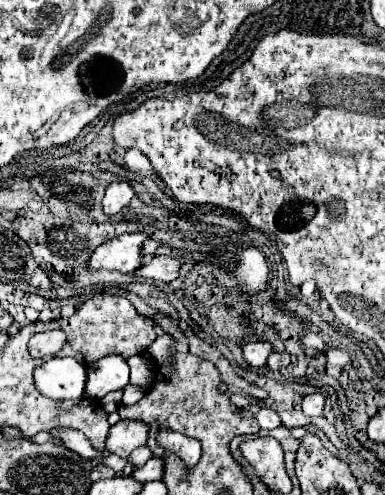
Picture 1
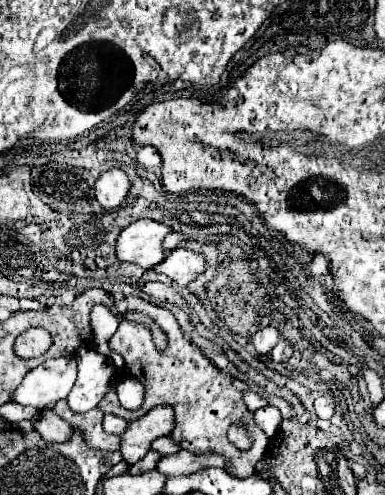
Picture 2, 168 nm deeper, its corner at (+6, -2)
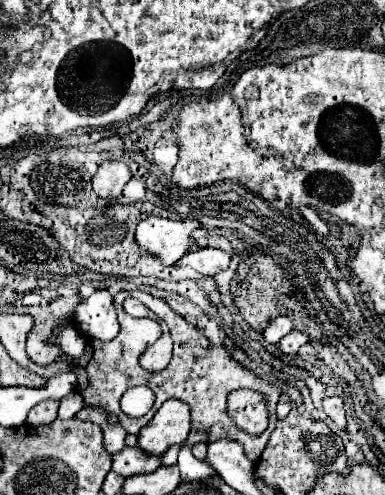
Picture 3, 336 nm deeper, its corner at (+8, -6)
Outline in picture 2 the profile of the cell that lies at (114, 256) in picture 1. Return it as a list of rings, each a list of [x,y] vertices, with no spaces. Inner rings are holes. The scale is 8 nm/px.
[[[140,219],[130,223],[120,235],[116,243],[116,255],[122,263],[134,263],[138,267],[150,269],[154,263],[160,263],[166,255],[162,249],[162,239],[170,233],[170,229],[152,219]]]

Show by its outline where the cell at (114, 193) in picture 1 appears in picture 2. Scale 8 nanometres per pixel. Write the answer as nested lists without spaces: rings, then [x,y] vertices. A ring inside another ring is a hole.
[[[110,169],[96,181],[96,199],[104,209],[116,209],[126,199],[130,181],[122,169]]]

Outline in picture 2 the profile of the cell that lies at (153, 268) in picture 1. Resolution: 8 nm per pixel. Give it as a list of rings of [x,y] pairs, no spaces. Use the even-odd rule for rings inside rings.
[[[176,247],[174,251],[170,251],[166,255],[166,259],[162,263],[154,265],[152,269],[156,273],[168,275],[176,285],[184,287],[204,271],[204,259],[202,259],[202,255],[198,255],[190,249]]]

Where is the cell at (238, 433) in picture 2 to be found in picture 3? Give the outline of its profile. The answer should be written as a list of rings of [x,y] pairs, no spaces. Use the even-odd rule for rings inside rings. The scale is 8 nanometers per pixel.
[[[236,389],[228,395],[228,415],[250,435],[260,435],[268,427],[266,397],[252,389]]]

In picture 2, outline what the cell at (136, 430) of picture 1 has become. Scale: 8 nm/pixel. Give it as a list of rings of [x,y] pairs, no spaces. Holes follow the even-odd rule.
[[[154,407],[144,417],[128,421],[126,431],[120,435],[122,459],[128,465],[134,465],[146,455],[150,443],[158,437],[170,435],[172,427],[174,427],[174,411],[170,407]]]

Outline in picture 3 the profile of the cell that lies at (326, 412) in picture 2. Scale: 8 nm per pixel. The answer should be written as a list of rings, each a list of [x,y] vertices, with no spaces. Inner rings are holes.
[[[326,397],[322,401],[324,405],[324,413],[340,427],[340,429],[346,429],[346,413],[344,413],[344,407],[342,407],[342,399],[340,397]]]

